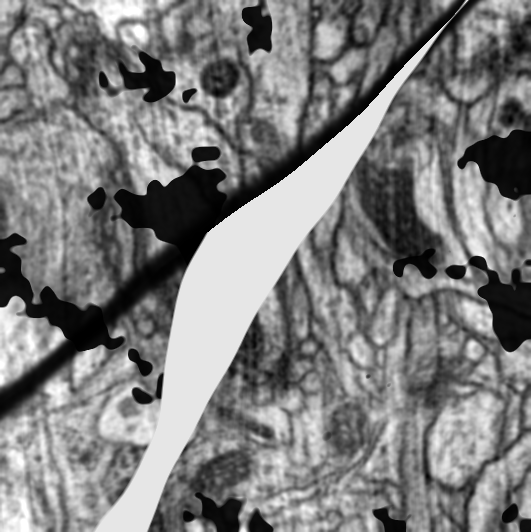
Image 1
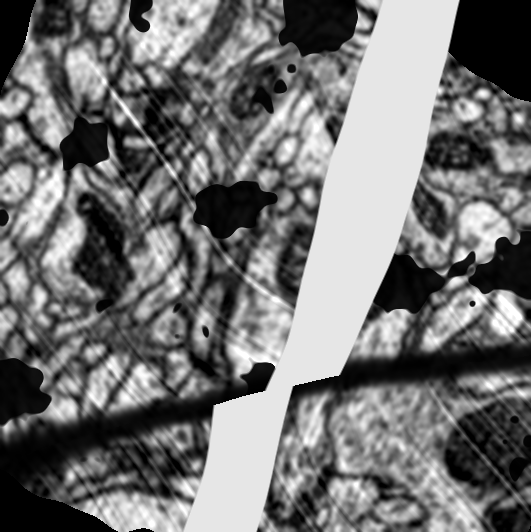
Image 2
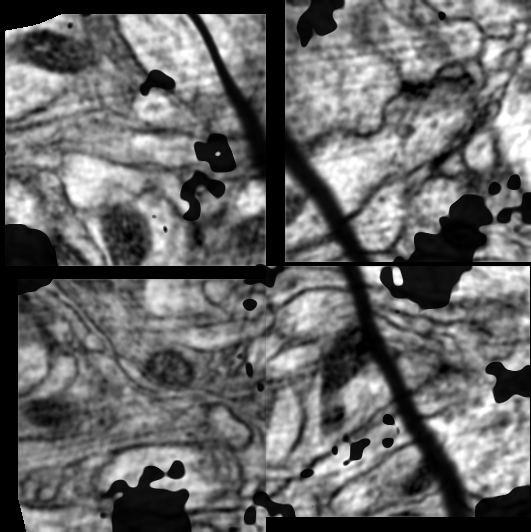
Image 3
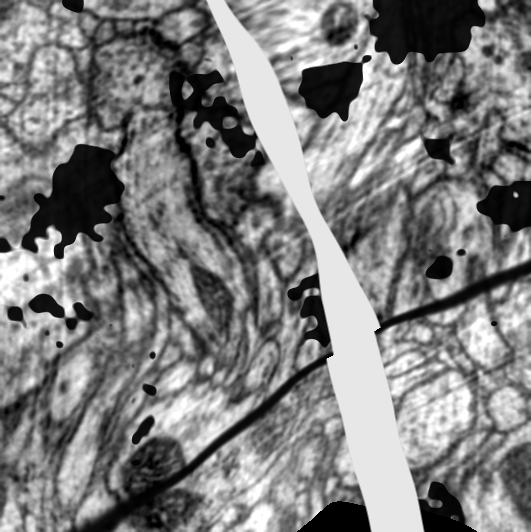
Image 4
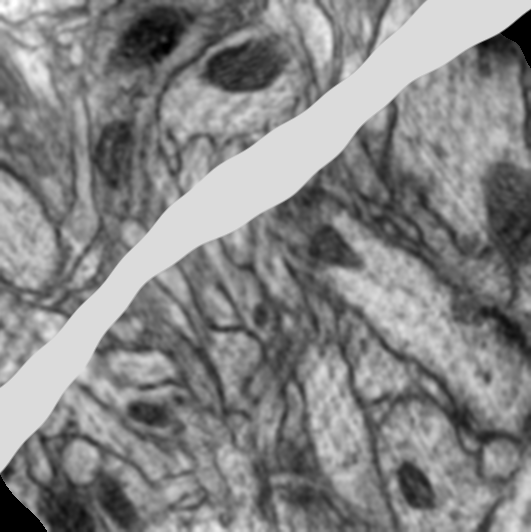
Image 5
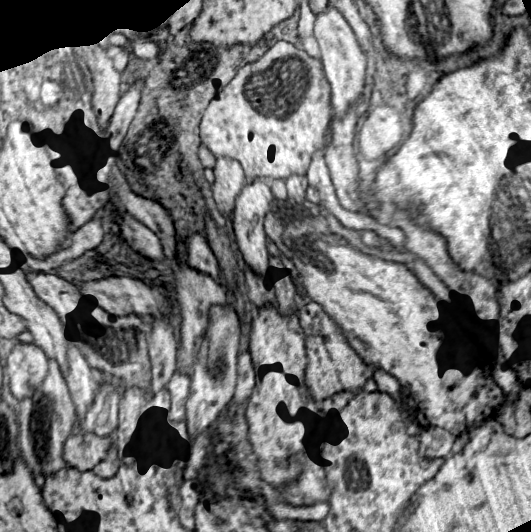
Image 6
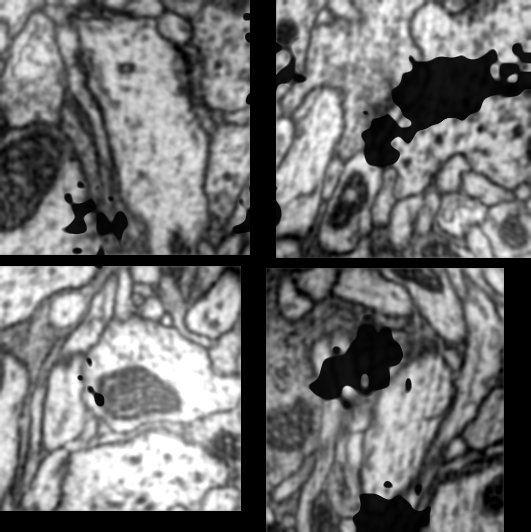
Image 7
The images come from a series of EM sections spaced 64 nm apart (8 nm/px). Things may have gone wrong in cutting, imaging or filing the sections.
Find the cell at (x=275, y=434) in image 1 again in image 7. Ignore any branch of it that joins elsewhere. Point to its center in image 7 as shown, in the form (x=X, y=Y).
(x=152, y=371)

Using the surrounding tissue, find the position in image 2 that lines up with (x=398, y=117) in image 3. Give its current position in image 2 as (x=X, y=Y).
(x=318, y=453)

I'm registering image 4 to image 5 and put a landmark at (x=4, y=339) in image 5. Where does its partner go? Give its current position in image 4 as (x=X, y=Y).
(x=512, y=342)

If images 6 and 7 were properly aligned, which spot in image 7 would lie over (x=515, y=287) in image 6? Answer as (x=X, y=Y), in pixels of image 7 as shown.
(x=37, y=121)

